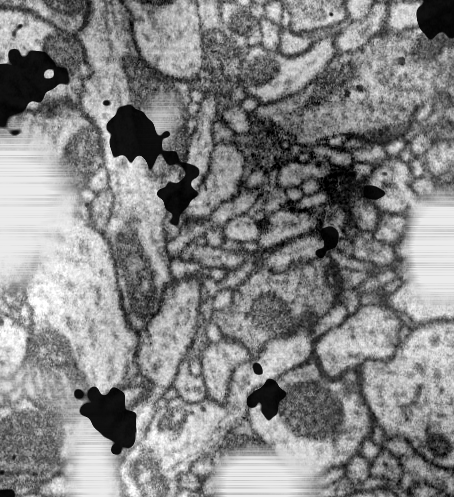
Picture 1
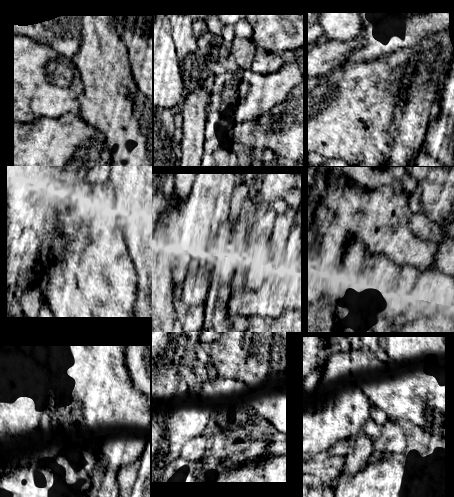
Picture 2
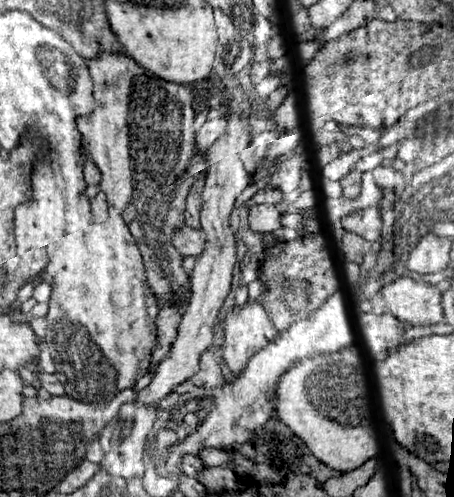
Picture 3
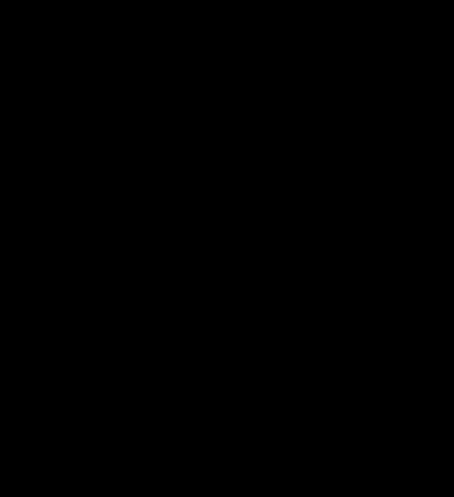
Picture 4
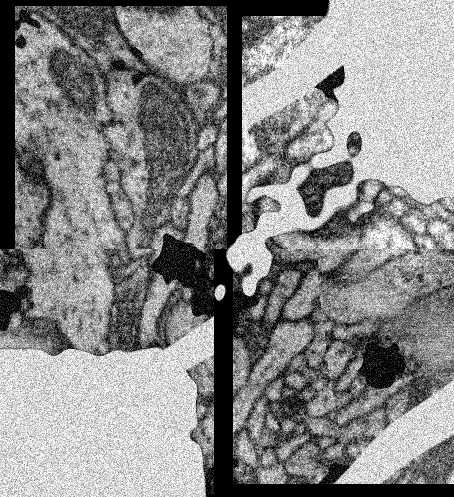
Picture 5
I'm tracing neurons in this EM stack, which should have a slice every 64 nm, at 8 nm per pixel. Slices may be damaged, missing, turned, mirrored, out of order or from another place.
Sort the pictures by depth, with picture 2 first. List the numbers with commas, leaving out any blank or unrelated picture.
2, 1, 3, 5

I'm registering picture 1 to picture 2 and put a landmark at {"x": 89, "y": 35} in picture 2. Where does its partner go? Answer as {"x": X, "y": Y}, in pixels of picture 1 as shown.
{"x": 91, "y": 5}

